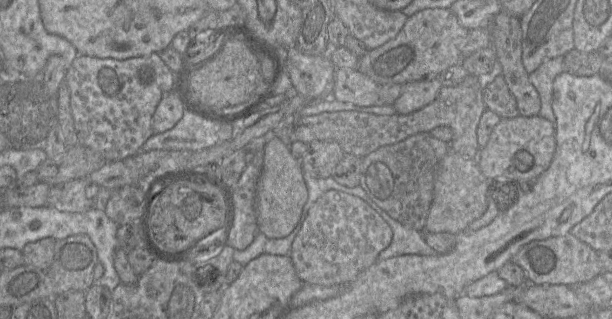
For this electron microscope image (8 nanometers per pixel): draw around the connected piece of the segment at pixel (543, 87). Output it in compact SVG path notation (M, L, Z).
M555 57L544 61L535 71L528 74L531 84L537 90L541 108L539 116L548 119L555 126L556 117L552 109L553 82L557 75L563 72L563 57Z

